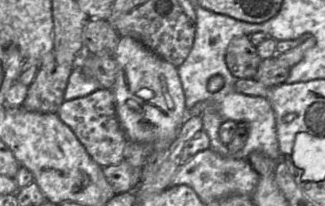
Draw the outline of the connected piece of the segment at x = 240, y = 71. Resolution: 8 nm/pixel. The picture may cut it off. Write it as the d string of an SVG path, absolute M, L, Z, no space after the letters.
M247 36L234 38L225 55L226 66L237 79L253 79L261 60L256 47Z

